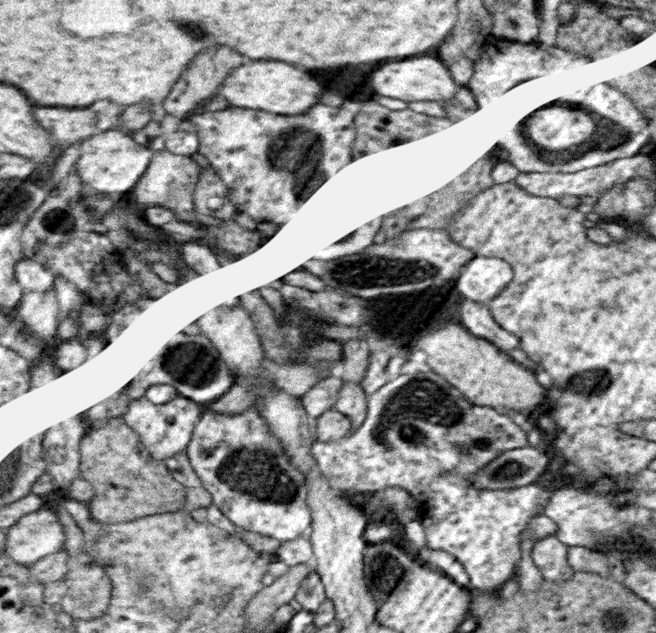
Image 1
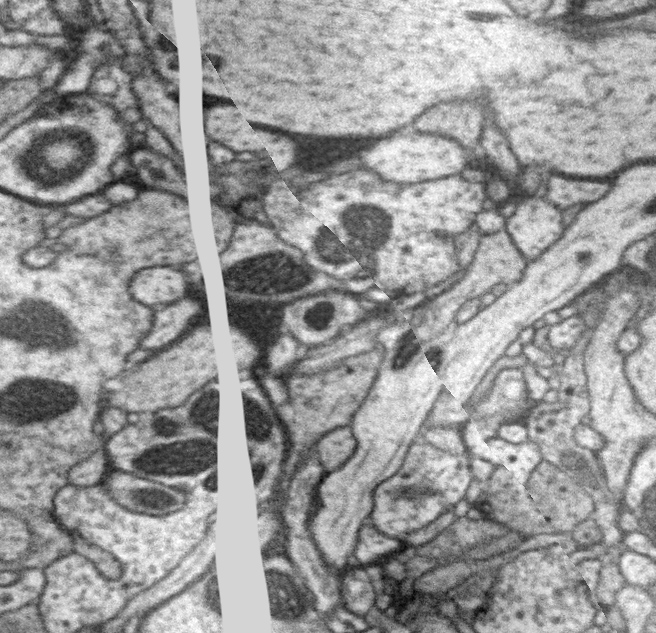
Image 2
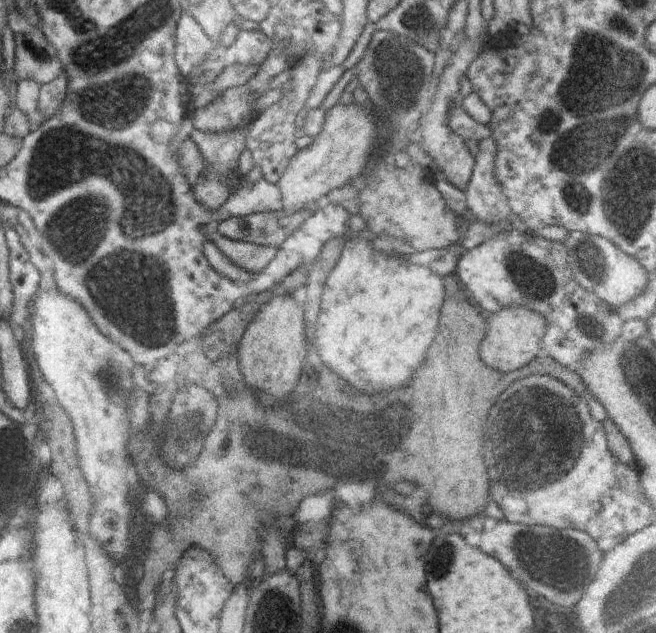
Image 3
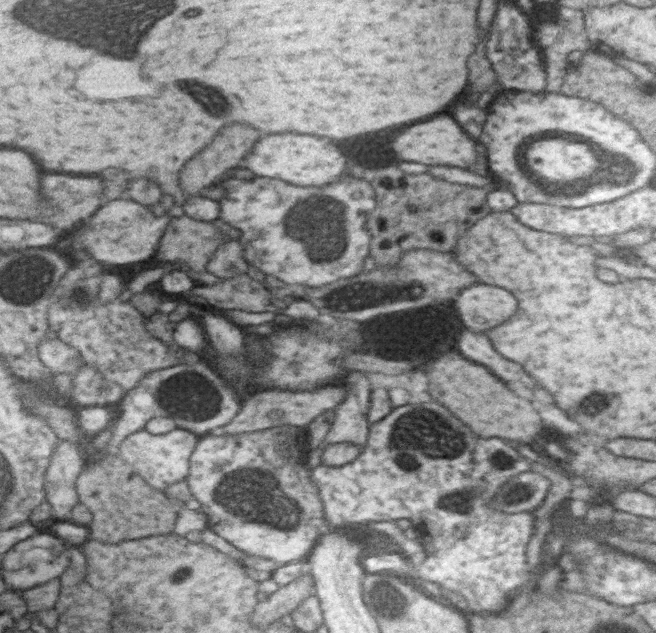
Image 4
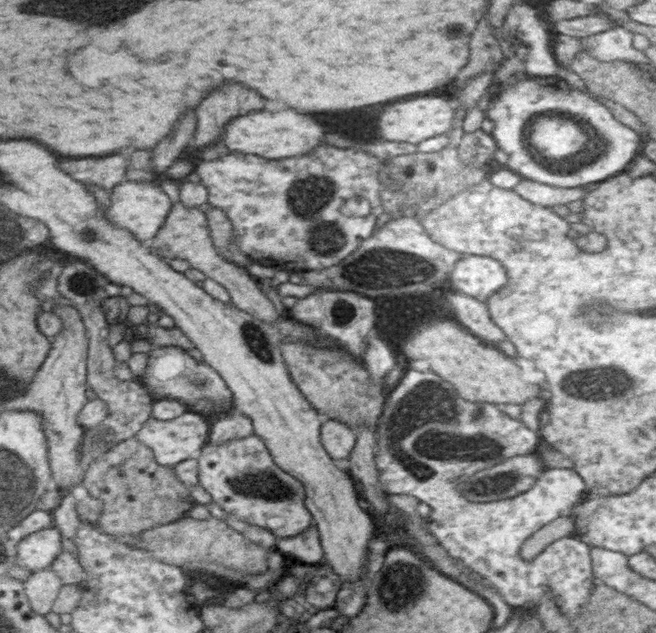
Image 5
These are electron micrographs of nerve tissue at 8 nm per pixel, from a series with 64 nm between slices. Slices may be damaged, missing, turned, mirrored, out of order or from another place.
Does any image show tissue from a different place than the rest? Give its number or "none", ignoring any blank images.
3

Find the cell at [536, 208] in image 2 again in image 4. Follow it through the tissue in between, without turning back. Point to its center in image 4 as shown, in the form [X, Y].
[124, 233]

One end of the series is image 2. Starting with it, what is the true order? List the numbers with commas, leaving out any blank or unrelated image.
2, 5, 1, 4

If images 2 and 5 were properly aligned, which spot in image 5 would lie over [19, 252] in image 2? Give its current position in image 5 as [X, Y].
[603, 236]

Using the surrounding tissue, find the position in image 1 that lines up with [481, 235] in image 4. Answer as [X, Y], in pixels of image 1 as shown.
[484, 210]

